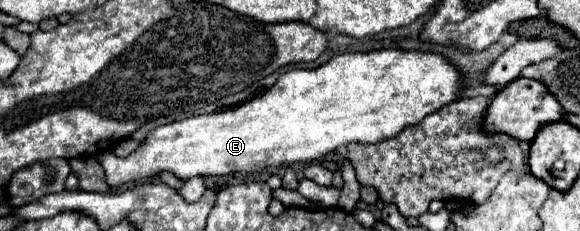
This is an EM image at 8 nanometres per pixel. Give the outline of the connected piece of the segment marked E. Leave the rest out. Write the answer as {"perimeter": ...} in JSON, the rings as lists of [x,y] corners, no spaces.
{"perimeter":[[[374,50],[338,54],[326,64],[302,70],[294,68],[284,72],[272,88],[252,100],[204,116],[190,116],[180,122],[154,128],[146,140],[126,158],[118,158],[112,152],[104,154],[106,182],[112,190],[128,182],[140,182],[156,178],[168,170],[180,180],[194,176],[222,176],[232,172],[258,172],[268,166],[284,166],[294,162],[310,162],[334,152],[338,146],[360,142],[374,144],[392,138],[402,132],[404,126],[420,124],[424,116],[440,110],[444,104],[458,100],[462,92],[462,76],[446,58],[434,52],[404,52],[404,50]]]}

